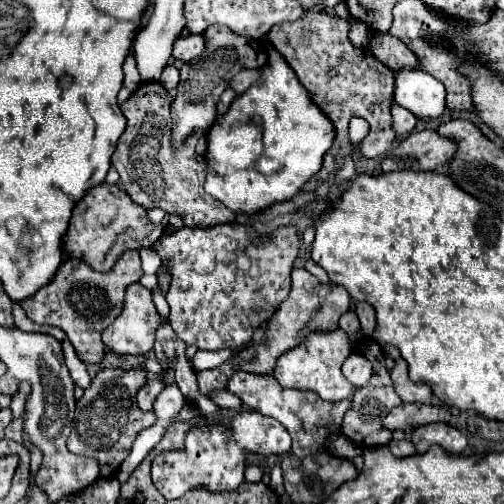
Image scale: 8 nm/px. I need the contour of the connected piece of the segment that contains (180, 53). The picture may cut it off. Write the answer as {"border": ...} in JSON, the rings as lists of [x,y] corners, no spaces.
{"border":[[[190,34],[186,38],[178,38],[174,44],[174,58],[190,62],[192,58],[202,56],[202,50],[206,50],[206,40],[202,38],[202,34]]]}

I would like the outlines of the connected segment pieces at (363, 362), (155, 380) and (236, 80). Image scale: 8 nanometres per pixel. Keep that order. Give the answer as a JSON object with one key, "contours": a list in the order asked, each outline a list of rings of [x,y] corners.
{"contours":[[[[352,352],[346,358],[342,372],[348,378],[348,382],[352,382],[356,388],[360,388],[372,378],[372,362],[368,358],[364,358],[360,352]]],[[[152,376],[146,386],[142,386],[142,390],[138,390],[136,394],[136,400],[138,400],[138,406],[142,410],[152,410],[152,404],[156,400],[156,396],[160,394],[160,390],[164,388],[164,380],[160,376]]],[[[242,70],[238,76],[234,76],[232,78],[232,82],[230,82],[230,88],[234,88],[238,94],[242,94],[242,92],[246,92],[256,80],[260,78],[260,70]]]]}

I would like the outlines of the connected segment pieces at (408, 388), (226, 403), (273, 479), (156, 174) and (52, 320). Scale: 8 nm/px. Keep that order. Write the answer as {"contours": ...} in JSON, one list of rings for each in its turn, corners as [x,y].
{"contours":[[[[398,358],[394,368],[390,370],[390,378],[394,384],[396,394],[402,398],[402,402],[422,402],[422,404],[430,404],[432,398],[432,390],[426,384],[414,384],[408,378],[408,364]]],[[[216,390],[214,394],[210,394],[210,400],[216,402],[222,408],[232,408],[232,410],[240,410],[242,408],[242,400],[234,394],[230,394],[228,390]]],[[[275,466],[270,472],[270,484],[269,486],[278,494],[279,496],[284,495],[285,489],[283,484],[283,472],[280,466]]],[[[142,82],[122,104],[128,126],[118,140],[116,152],[112,156],[112,166],[120,174],[122,188],[136,204],[146,210],[162,208],[168,214],[178,214],[188,228],[208,228],[224,222],[234,222],[236,214],[204,192],[206,134],[194,132],[182,146],[172,148],[170,102],[172,98],[160,82]]],[[[126,250],[126,254],[118,258],[118,264],[114,264],[110,272],[96,272],[90,270],[86,262],[68,258],[60,264],[54,280],[40,288],[34,296],[22,300],[20,306],[32,322],[62,328],[84,362],[100,362],[106,350],[100,332],[120,314],[126,286],[138,282],[142,274],[138,250]]]]}

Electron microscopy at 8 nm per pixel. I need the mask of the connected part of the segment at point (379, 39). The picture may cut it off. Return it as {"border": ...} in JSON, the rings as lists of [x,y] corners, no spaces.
{"border":[[[389,32],[386,34],[375,34],[368,44],[370,54],[374,54],[374,58],[378,58],[384,66],[388,66],[390,70],[396,68],[404,68],[416,66],[416,56],[408,50],[408,47],[398,38],[392,36]]]}

